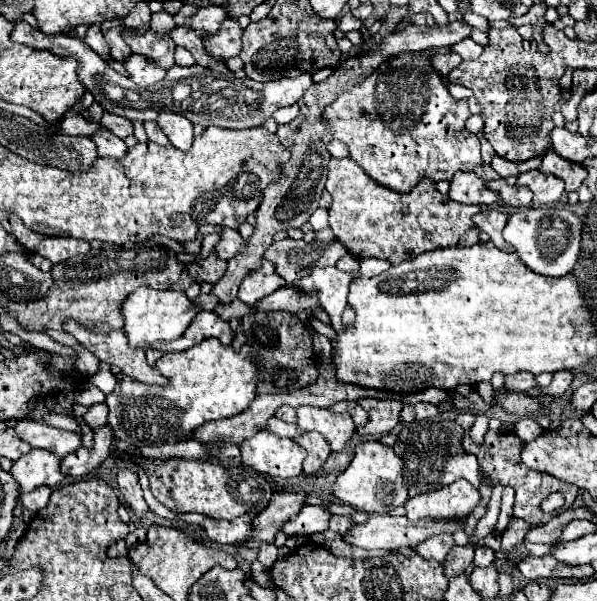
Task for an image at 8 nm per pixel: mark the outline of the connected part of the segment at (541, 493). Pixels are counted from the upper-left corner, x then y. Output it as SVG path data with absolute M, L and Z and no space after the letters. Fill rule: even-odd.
M465 411L461 415L455 417L455 421L461 421L461 427L465 429L465 449L469 453L473 453L477 459L479 459L479 465L483 471L487 471L491 475L491 481L493 483L501 483L501 485L511 485L515 489L515 511L513 515L515 517L541 517L541 501L551 495L553 491L561 491L565 489L565 493L569 493L569 507L573 505L573 501L577 499L577 487L575 485L569 485L569 483L563 483L561 479L555 479L555 477L549 477L547 473L539 473L535 469L529 469L523 461L521 461L521 439L513 433L501 433L501 431L487 431L485 435L485 441L483 445L475 445L469 437L469 427L473 425L475 421L475 415Z

